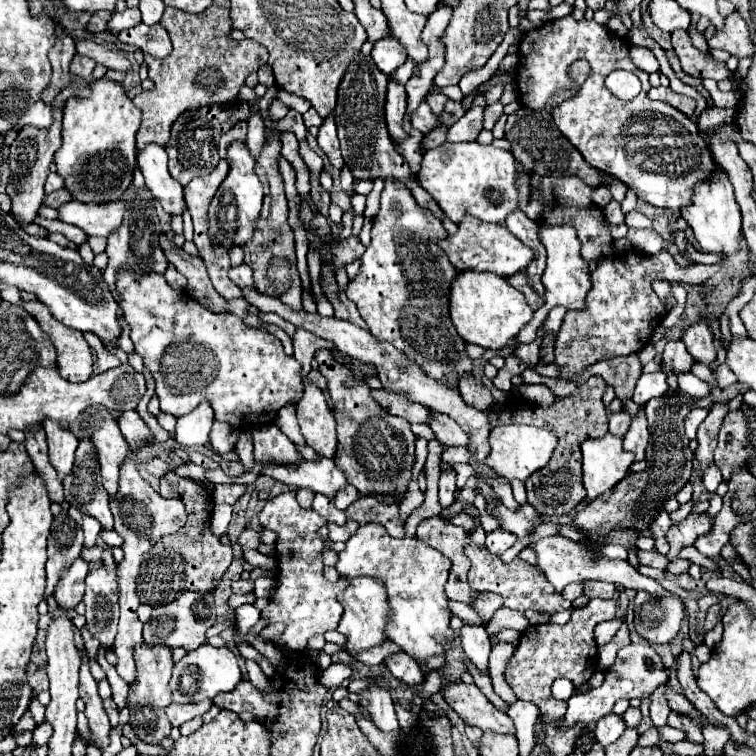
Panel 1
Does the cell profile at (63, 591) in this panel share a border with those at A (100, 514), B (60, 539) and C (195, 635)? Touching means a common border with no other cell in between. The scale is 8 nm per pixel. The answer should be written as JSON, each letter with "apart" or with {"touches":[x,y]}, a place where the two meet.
{"A":"apart","B":{"touches":[63,572]},"C":"apart"}

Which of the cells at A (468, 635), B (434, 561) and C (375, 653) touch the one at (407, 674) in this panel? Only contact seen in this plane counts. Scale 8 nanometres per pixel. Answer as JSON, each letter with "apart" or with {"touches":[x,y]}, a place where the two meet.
{"A":"apart","B":{"touches":[416,660]},"C":{"touches":[391,653]}}

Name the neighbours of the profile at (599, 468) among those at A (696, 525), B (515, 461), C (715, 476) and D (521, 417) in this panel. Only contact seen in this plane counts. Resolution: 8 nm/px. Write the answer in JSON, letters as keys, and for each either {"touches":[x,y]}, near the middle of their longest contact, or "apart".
{"A":"apart","B":"apart","C":"apart","D":{"touches":[581,462]}}

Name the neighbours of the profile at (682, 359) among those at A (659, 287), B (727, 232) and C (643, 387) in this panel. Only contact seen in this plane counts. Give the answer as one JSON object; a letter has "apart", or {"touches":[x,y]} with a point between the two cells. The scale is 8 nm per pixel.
{"A":"apart","B":"apart","C":{"touches":[665,379]}}

